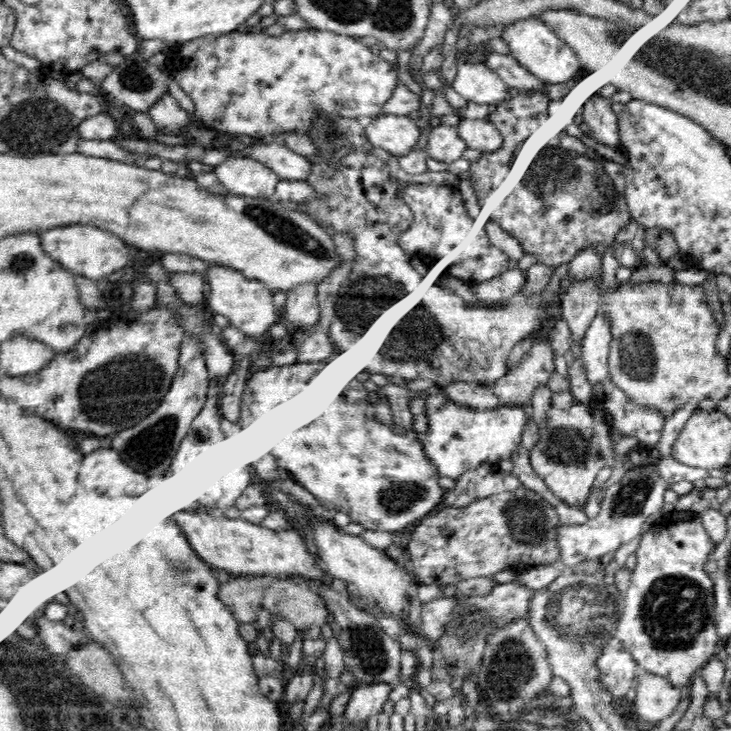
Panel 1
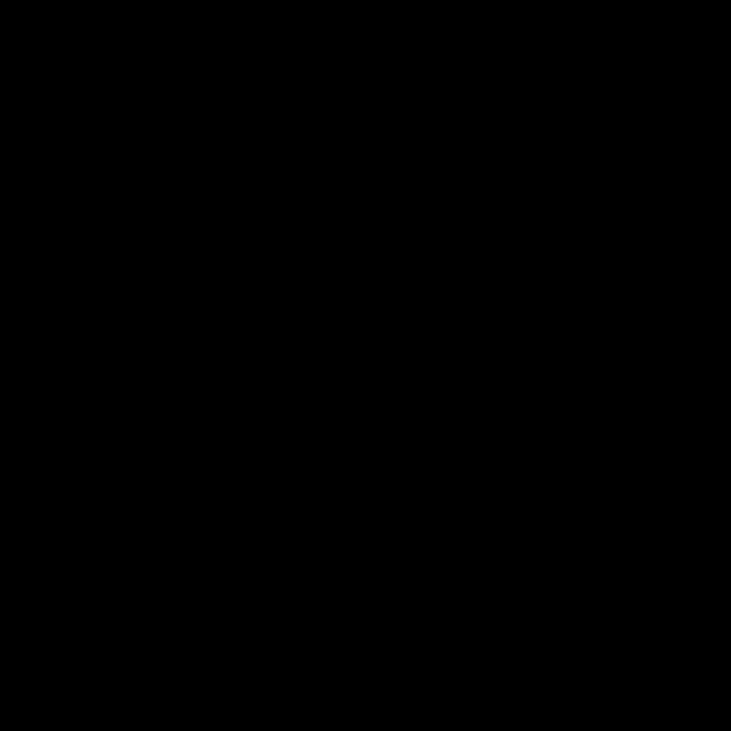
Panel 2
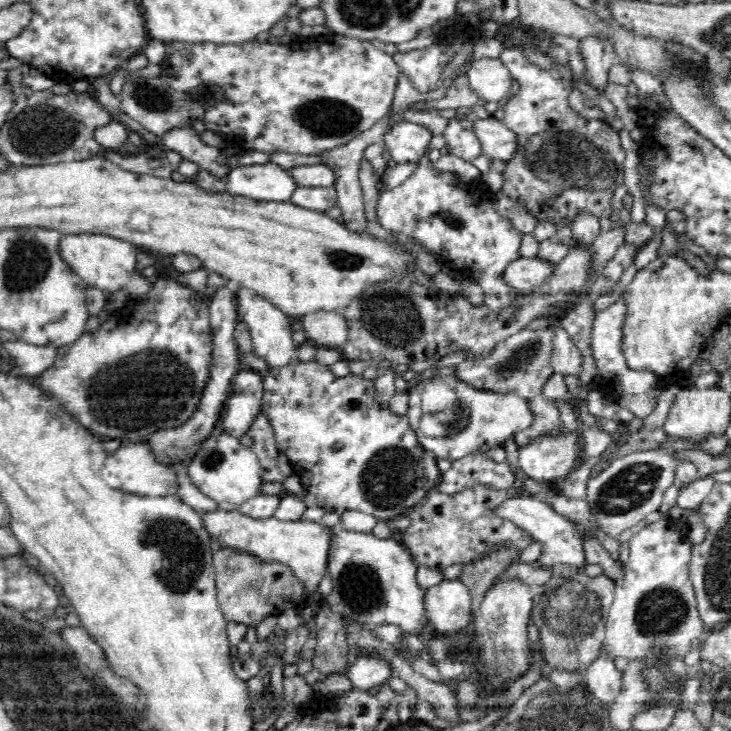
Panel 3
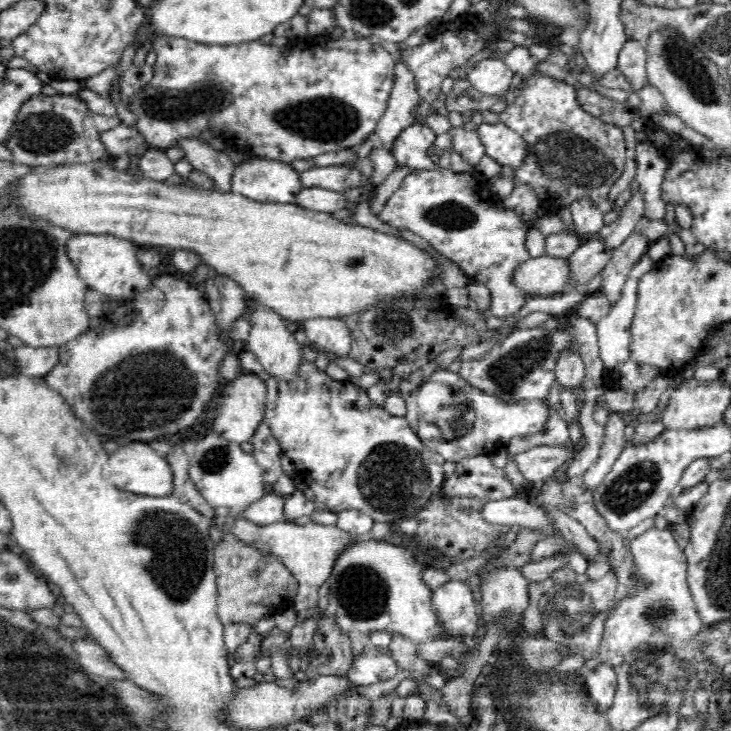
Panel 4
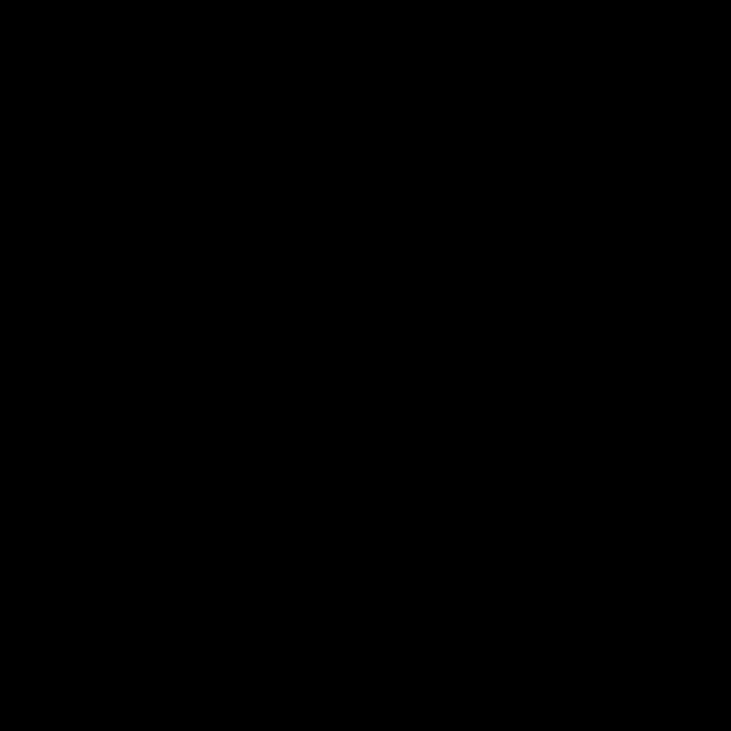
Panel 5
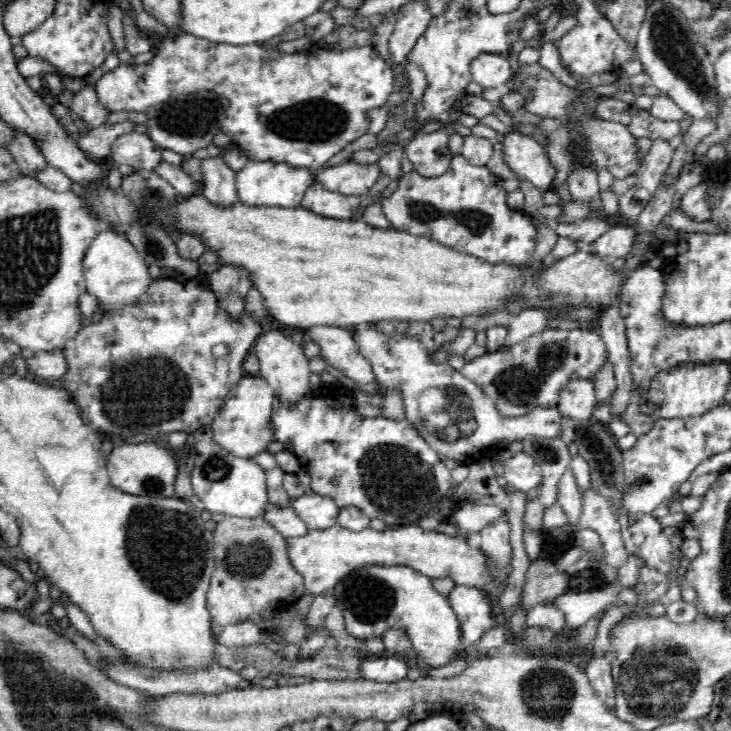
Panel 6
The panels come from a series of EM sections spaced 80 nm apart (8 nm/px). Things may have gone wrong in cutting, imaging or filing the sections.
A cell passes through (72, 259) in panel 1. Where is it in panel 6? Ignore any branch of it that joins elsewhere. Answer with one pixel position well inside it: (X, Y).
(114, 271)

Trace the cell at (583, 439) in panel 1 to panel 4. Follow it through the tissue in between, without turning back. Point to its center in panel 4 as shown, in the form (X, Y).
(541, 462)

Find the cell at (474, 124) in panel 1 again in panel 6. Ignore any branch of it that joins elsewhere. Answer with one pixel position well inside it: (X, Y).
(521, 154)

